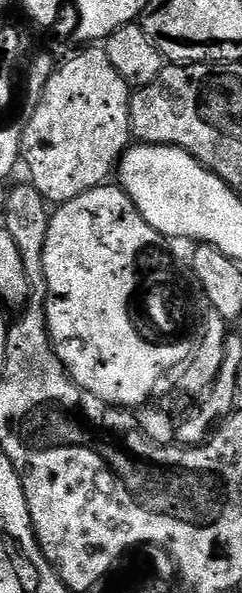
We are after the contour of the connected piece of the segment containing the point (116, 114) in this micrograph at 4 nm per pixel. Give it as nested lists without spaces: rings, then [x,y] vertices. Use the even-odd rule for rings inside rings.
[[[84,47],[77,57],[72,57],[64,66],[57,68],[53,72],[52,76],[48,78],[48,81],[44,85],[44,92],[40,95],[40,100],[36,102],[30,116],[27,118],[24,126],[24,133],[20,137],[20,155],[22,158],[22,165],[28,168],[30,176],[30,184],[41,195],[44,196],[45,201],[49,203],[63,203],[74,199],[78,195],[82,195],[86,191],[96,189],[99,185],[105,184],[109,180],[108,177],[113,176],[114,170],[117,168],[118,162],[125,149],[130,144],[130,138],[132,137],[132,128],[128,120],[130,119],[130,103],[132,102],[132,93],[128,88],[126,79],[122,79],[122,75],[118,75],[118,71],[114,71],[113,65],[110,63],[110,59],[106,59],[106,51],[103,47]]]

